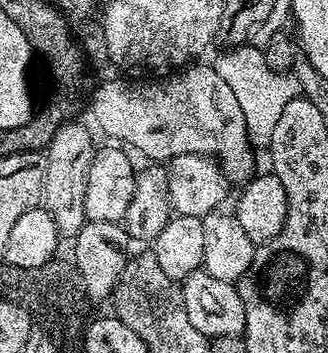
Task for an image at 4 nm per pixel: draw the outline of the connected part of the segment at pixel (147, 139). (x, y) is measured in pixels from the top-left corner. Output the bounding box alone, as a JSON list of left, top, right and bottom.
[89,61,257,185]

